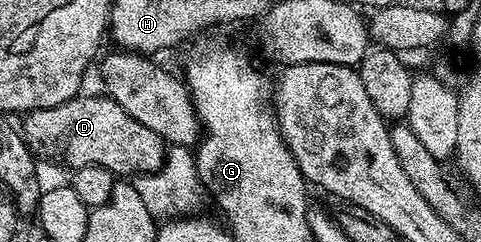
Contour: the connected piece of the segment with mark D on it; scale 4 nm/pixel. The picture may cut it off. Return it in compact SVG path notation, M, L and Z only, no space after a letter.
M79 93L74 98L64 101L55 107L48 109L36 109L25 112L23 123L20 123L22 138L34 152L39 160L59 159L62 163L67 163L70 169L83 167L84 165L100 165L108 169L116 177L133 177L136 175L147 175L153 171L159 171L162 163L166 159L168 145L148 125L140 125L136 117L128 117L116 101L105 94L86 95Z

